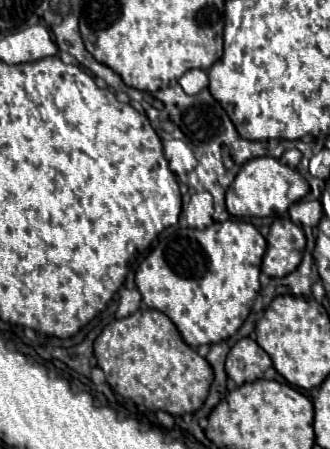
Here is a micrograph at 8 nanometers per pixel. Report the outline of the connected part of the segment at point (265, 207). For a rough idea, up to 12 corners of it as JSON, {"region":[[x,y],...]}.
{"region":[[274,157],[242,165],[226,191],[234,217],[284,213],[308,181]]}

